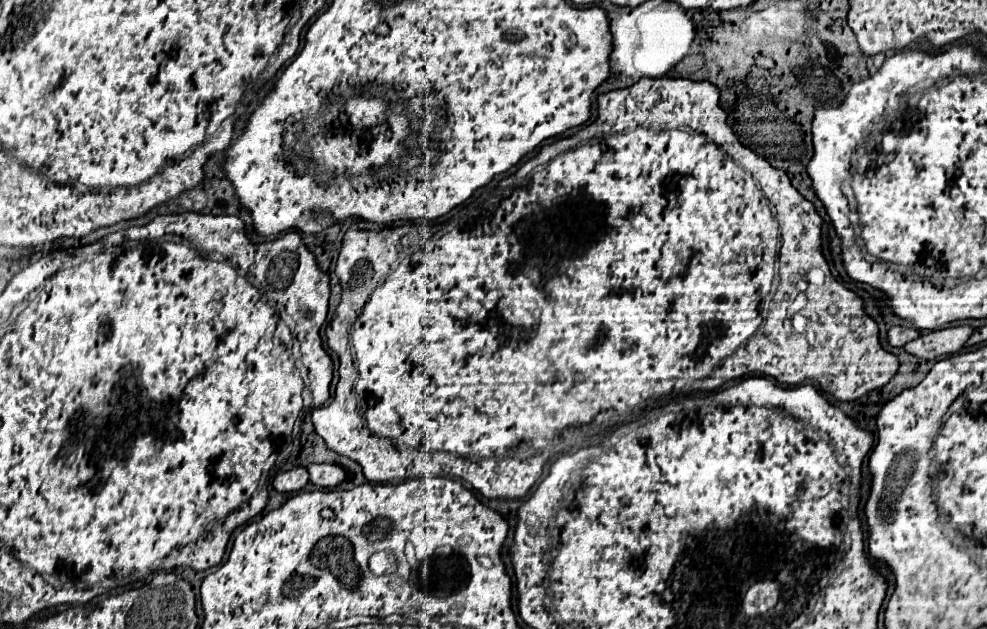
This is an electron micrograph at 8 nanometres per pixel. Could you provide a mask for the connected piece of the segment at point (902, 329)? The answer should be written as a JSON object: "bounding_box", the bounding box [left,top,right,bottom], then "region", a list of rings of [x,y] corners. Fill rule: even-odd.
{"bounding_box":[888,326,920,346],"region":[[[892,326],[888,328],[888,344],[890,346],[904,346],[910,340],[916,340],[920,334],[914,328],[906,326]]]}

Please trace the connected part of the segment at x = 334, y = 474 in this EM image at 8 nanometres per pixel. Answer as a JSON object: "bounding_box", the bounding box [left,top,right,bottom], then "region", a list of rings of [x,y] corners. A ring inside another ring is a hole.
{"bounding_box":[306,464,344,488],"region":[[[308,464],[306,466],[310,474],[310,482],[318,488],[334,488],[344,480],[344,470],[336,464]]]}

